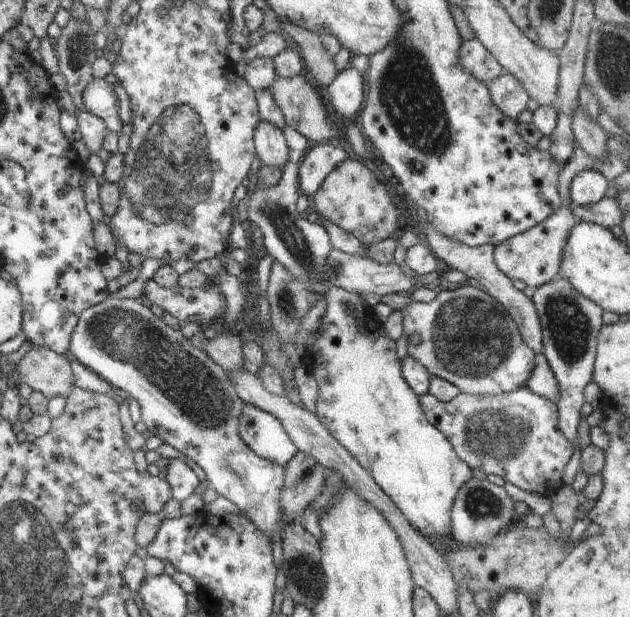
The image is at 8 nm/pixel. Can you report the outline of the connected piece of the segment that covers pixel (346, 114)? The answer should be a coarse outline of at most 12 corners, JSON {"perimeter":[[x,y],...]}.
{"perimeter":[[355,68],[328,86],[328,109],[352,120],[364,101]]}

